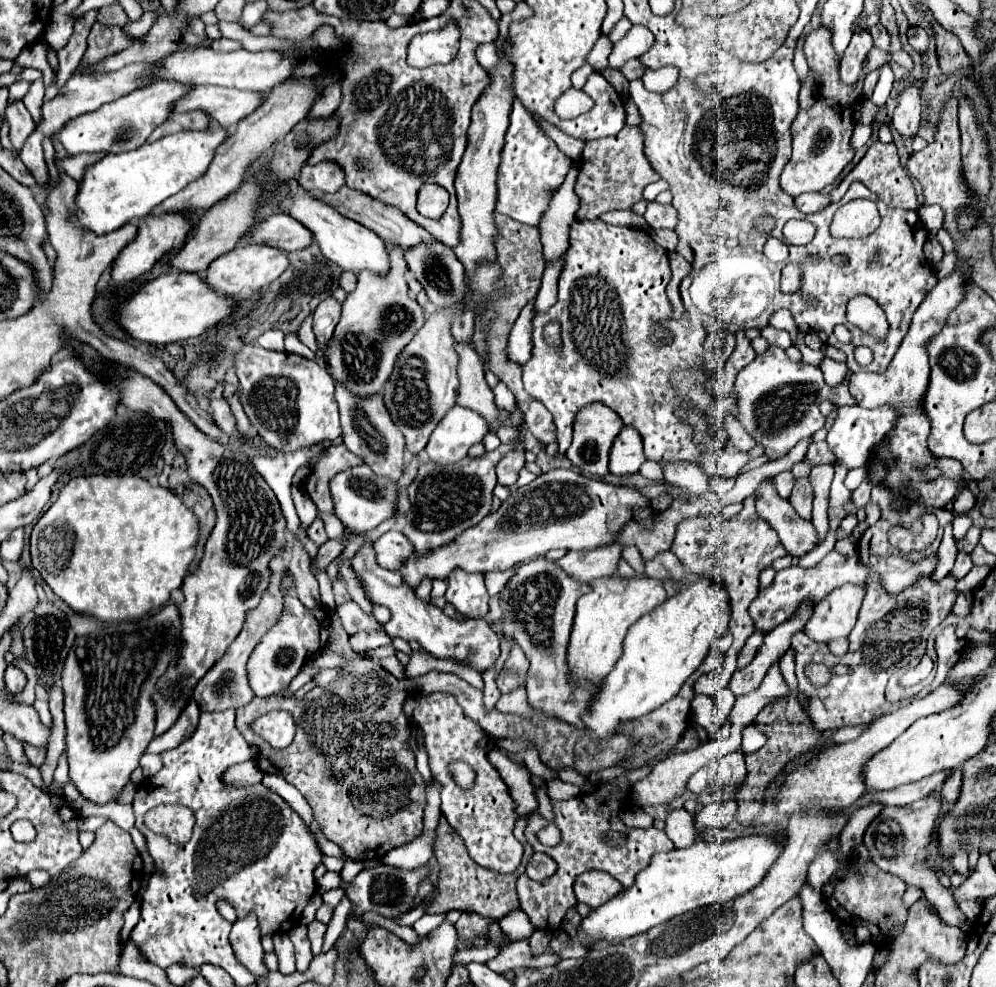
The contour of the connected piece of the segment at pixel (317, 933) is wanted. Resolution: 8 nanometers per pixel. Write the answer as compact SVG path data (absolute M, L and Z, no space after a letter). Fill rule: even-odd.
M314 920L308 924L308 940L312 946L312 954L318 956L322 952L322 944L324 944L324 932L326 932L326 924Z

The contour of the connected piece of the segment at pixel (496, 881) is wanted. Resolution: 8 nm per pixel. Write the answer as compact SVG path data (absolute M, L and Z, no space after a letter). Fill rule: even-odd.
M528 816L518 819L513 830L514 836L524 847L522 864L512 874L502 876L502 874L496 874L496 872L486 870L486 868L478 866L476 862L472 862L472 858L468 856L468 850L464 846L464 840L456 834L456 830L452 830L452 826L448 826L446 818L440 818L438 830L436 830L436 842L434 842L434 856L438 858L438 862L442 866L440 878L436 884L436 888L440 888L440 894L432 900L432 904L426 908L426 912L442 914L442 912L450 912L450 910L460 910L460 912L476 912L480 916L502 918L514 910L520 910L520 902L518 902L518 894L516 894L516 878L524 872L526 862L534 854L532 846L527 842L524 835L527 820Z

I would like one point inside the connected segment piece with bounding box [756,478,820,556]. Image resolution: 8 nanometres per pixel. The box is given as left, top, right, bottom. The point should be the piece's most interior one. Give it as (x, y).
(778, 513)

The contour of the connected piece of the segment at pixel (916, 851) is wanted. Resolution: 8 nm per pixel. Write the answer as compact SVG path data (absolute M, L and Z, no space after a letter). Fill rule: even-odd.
M936 796L918 800L908 806L892 806L884 808L884 812L872 822L864 834L864 846L870 852L872 862L890 874L900 876L908 886L918 886L924 890L924 898L932 902L932 906L938 910L940 918L946 924L960 926L966 921L966 916L960 912L958 904L954 902L954 896L950 890L946 890L938 878L932 866L924 862L924 852L932 840L932 832L936 828L936 822L940 818L940 800Z

